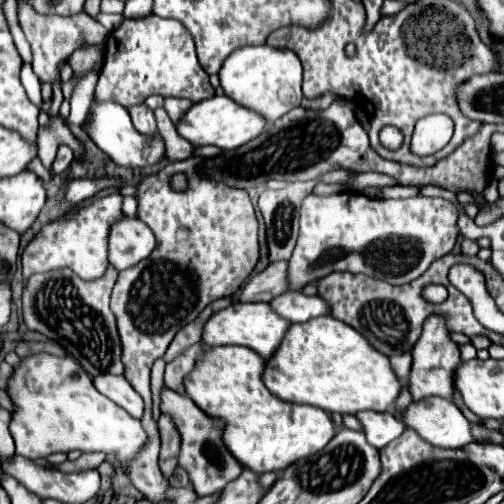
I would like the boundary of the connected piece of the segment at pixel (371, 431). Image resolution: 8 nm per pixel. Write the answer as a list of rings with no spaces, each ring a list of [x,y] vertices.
[[[364,411],[356,415],[364,427],[364,435],[370,445],[376,449],[386,447],[390,441],[398,439],[404,431],[404,425],[394,419],[392,413],[376,413],[376,411]]]

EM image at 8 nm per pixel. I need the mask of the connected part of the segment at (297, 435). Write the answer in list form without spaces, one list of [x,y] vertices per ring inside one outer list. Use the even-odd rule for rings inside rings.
[[[212,347],[212,353],[200,361],[186,377],[184,377],[184,387],[188,397],[210,417],[220,417],[226,419],[228,429],[224,431],[224,443],[228,449],[232,449],[232,455],[248,469],[256,473],[266,473],[266,471],[284,471],[288,465],[292,465],[298,459],[310,457],[318,451],[322,451],[332,437],[336,435],[336,427],[330,419],[330,415],[318,407],[312,405],[298,405],[298,403],[288,403],[272,395],[264,381],[262,373],[266,367],[266,359],[260,357],[256,351],[246,349],[246,347]]]

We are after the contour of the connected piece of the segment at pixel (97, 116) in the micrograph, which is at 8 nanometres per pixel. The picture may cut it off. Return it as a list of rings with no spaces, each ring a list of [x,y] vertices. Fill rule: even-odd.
[[[92,99],[90,111],[88,111],[88,119],[84,121],[82,129],[118,165],[124,165],[124,167],[146,167],[146,165],[158,163],[160,159],[166,157],[162,139],[160,141],[152,141],[152,137],[144,137],[144,135],[136,133],[128,111],[122,105],[114,103],[114,101],[96,101],[96,99]]]

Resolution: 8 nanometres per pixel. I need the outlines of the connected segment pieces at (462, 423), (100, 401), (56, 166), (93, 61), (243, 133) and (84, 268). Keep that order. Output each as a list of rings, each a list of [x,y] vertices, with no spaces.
[[[432,397],[432,401],[420,401],[420,405],[410,403],[404,413],[404,423],[436,447],[460,449],[476,441],[462,411],[452,401],[440,401],[438,397]]]
[[[48,353],[26,357],[16,367],[8,387],[10,399],[16,405],[10,421],[10,435],[16,439],[16,455],[42,459],[52,453],[68,453],[74,449],[82,453],[102,451],[106,455],[116,455],[122,471],[130,475],[128,465],[142,451],[148,435],[136,417],[124,413],[122,407],[98,393],[76,359]]]
[[[61,145],[51,166],[51,171],[58,174],[62,173],[70,166],[73,159],[72,150],[66,145]]]
[[[84,45],[84,49],[76,49],[70,55],[70,65],[76,73],[88,71],[88,69],[100,70],[104,60],[104,49],[98,45]]]
[[[222,95],[222,97],[212,97],[212,99],[204,99],[200,103],[194,103],[188,113],[184,113],[184,117],[180,119],[180,123],[176,125],[178,133],[182,137],[186,137],[192,145],[216,145],[222,151],[228,149],[238,149],[240,145],[256,139],[266,127],[266,119],[262,115],[258,115],[256,111],[238,105],[236,101],[232,101],[230,97]]]
[[[110,195],[94,201],[90,207],[78,211],[76,215],[66,215],[58,221],[52,221],[42,227],[42,231],[30,241],[22,255],[22,273],[24,283],[28,283],[30,275],[48,273],[52,269],[72,269],[84,281],[100,279],[108,269],[108,237],[114,223],[118,223],[122,213],[122,195]]]

